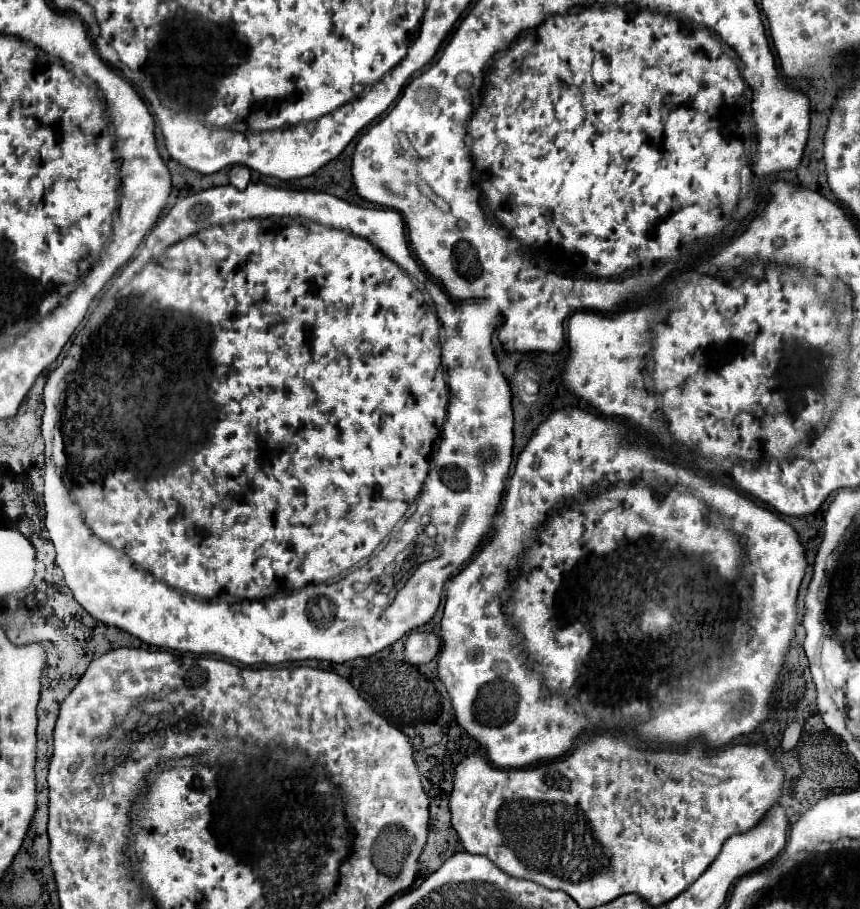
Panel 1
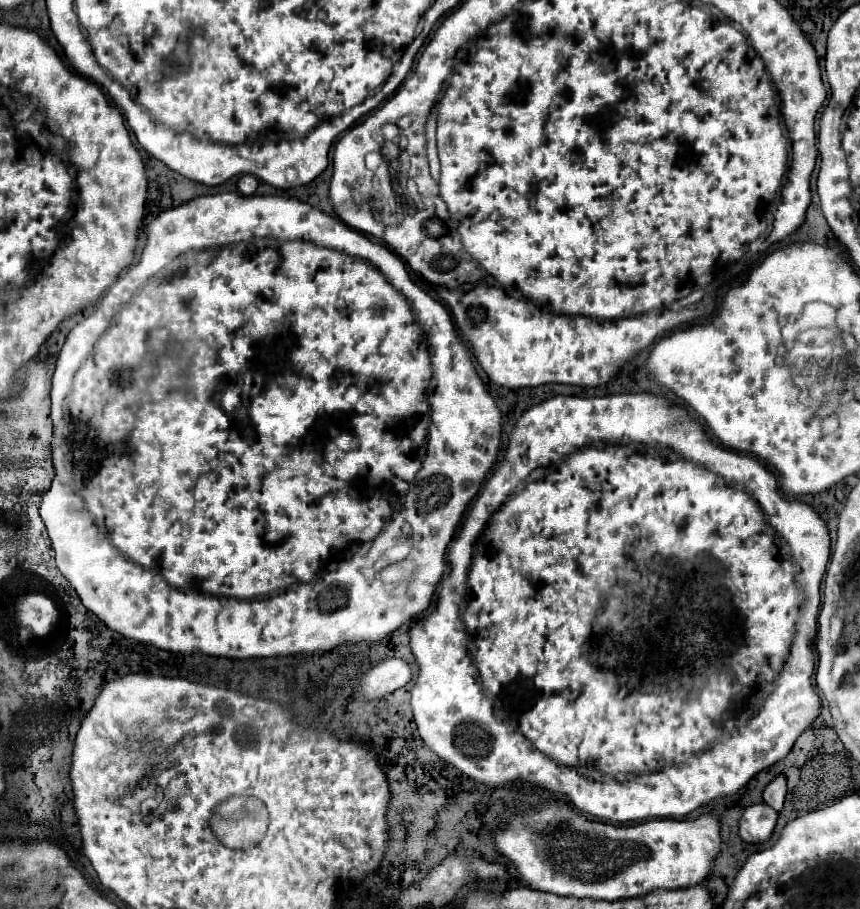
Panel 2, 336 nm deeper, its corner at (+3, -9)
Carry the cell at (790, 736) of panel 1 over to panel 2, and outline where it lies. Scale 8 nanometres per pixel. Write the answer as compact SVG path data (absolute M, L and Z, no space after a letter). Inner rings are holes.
M776 776L764 788L764 802L768 806L772 806L776 812L780 812L782 804L784 804L784 796L786 796L786 780L784 780L784 776Z

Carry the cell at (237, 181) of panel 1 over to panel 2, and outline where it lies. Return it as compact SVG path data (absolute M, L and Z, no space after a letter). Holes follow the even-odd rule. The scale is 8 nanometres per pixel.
M244 174L240 180L238 180L238 190L244 194L244 196L252 196L258 188L258 178L252 176L252 174Z

